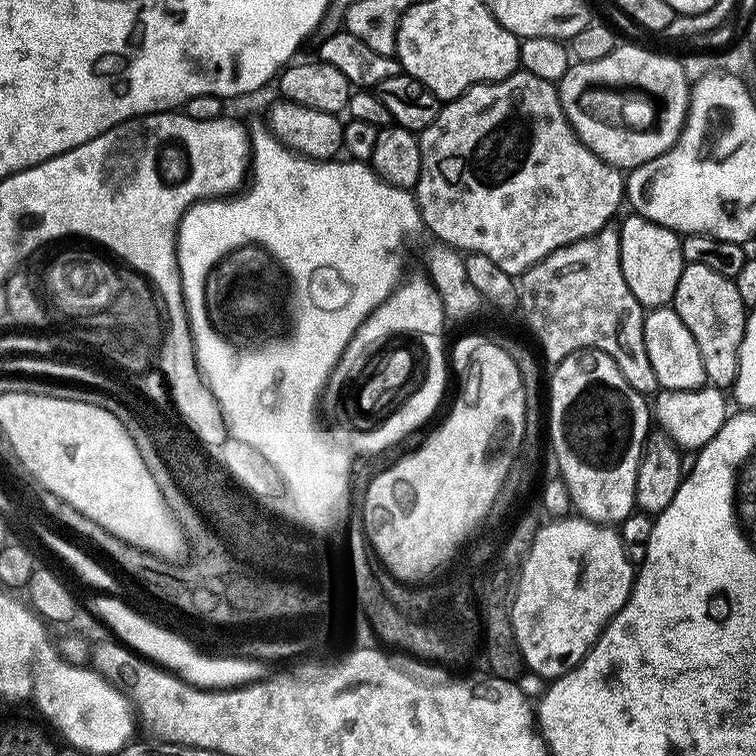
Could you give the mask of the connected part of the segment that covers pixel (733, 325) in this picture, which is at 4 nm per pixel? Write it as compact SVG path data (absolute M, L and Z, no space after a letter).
M685 264L670 306L678 318L682 318L686 330L694 334L694 342L698 342L698 354L702 354L707 383L721 390L731 389L738 374L738 358L746 319L746 309L738 294L735 279L717 274L707 266Z

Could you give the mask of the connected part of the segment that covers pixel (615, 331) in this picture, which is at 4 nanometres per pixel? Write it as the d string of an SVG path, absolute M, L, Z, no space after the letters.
M606 227L584 240L575 240L565 248L554 250L546 258L542 258L537 264L520 273L518 287L519 311L521 313L524 311L524 320L528 323L529 330L536 335L541 348L539 351L542 356L544 351L543 359L545 361L548 359L549 365L559 364L562 358L580 348L597 348L610 354L610 358L614 358L618 370L622 370L622 378L626 378L626 382L630 382L634 390L652 394L660 388L658 378L654 374L654 366L650 366L650 358L646 354L644 341L646 312L638 302L638 298L630 294L630 286L626 286L626 278L620 265L620 233L615 227Z

